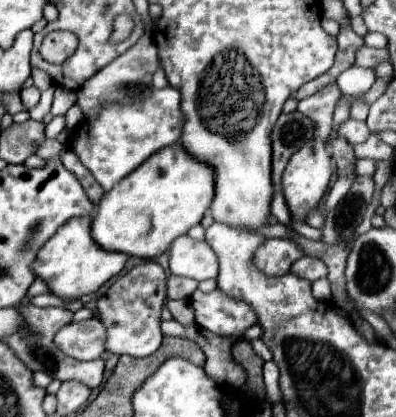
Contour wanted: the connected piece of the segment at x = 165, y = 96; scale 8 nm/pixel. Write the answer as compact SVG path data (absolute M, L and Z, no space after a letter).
M168 86L162 90L154 90L150 98L132 106L106 104L96 120L82 120L74 130L70 130L70 148L94 174L104 192L108 192L116 182L136 170L136 166L140 166L154 152L174 146L180 140L180 134L180 94L176 88Z

